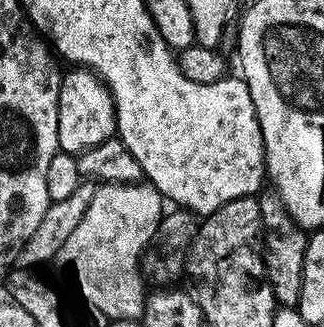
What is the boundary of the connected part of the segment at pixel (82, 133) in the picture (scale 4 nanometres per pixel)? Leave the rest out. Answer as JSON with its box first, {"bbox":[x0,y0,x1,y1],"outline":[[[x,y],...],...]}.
{"bbox":[57,67,116,156],"outline":[[[75,67],[59,81],[57,97],[57,141],[66,155],[80,156],[116,134],[115,98],[102,79],[86,67]]]}

